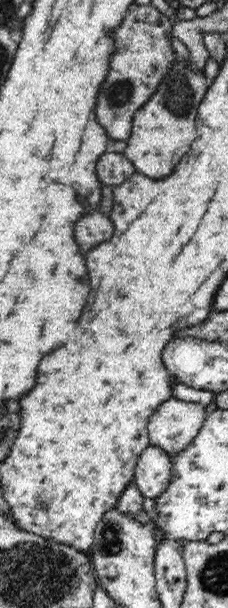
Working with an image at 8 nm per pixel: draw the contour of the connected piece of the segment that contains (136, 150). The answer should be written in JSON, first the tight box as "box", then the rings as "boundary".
{"box":[123,55,208,180],"boundary":[[[176,55],[149,101],[135,112],[132,132],[123,154],[136,171],[148,178],[160,180],[169,176],[180,164],[181,157],[189,152],[195,141],[198,106],[208,88],[204,68],[194,69],[190,57],[180,60]]]}

